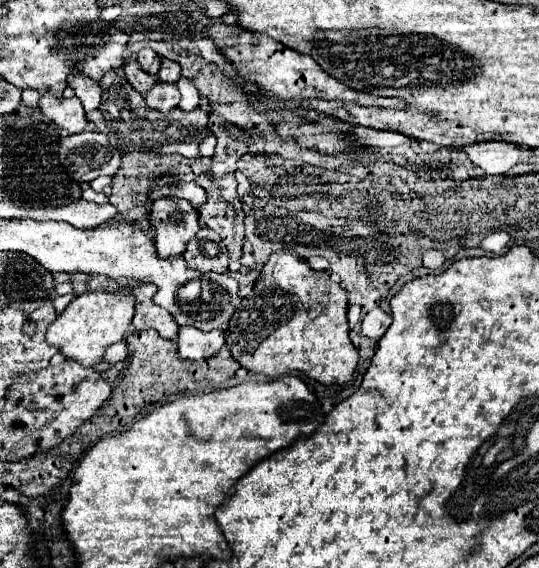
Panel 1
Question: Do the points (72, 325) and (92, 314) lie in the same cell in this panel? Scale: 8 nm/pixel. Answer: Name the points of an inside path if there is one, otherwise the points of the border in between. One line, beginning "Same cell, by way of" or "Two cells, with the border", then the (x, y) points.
Same cell, by way of (80, 319)

